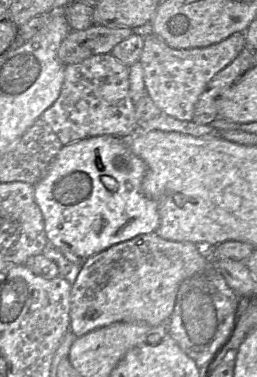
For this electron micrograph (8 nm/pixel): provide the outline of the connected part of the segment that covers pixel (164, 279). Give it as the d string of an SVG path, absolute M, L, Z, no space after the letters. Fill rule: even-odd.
M156 232L138 235L131 240L125 242L120 242L111 246L110 248L91 256L86 259L83 267L81 268L80 273L77 276L75 283L72 286L71 293L71 311L70 311L70 330L76 337L81 337L93 330L109 326L116 322L134 322L134 323L147 323L152 326L159 325L161 323L167 322L168 318L173 312L177 292L181 283L191 278L195 275L202 274L204 272L210 272L214 268L212 259L210 257L210 252L208 252L210 247L214 246L201 246L200 248L197 245L190 242L178 242L171 241L161 238Z

